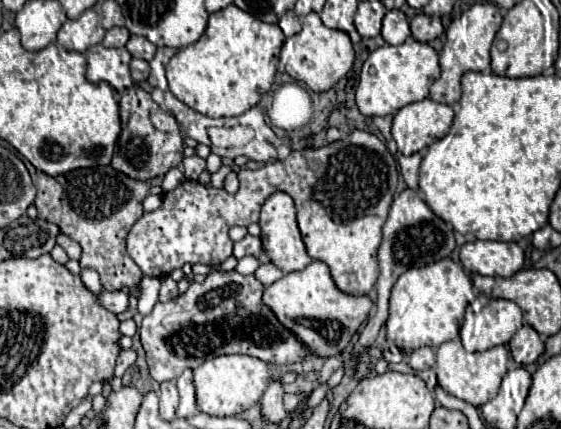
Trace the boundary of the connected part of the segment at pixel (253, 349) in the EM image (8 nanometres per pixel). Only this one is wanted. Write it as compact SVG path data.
M213 269L201 283L193 281L193 285L183 295L167 303L157 303L153 311L147 317L143 317L143 323L139 327L141 345L147 353L147 365L151 377L159 383L173 381L185 369L195 369L207 359L213 359L221 353L223 355L243 353L243 355L257 357L265 363L277 363L277 365L303 361L309 355L309 349L299 341L299 337L293 331L289 331L279 323L275 313L261 301L261 295L263 295L263 285L255 279L255 275L241 275L237 271Z

